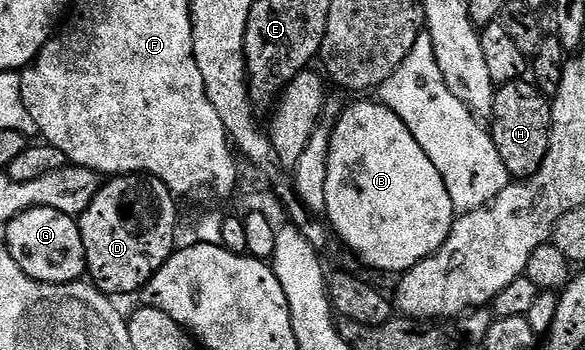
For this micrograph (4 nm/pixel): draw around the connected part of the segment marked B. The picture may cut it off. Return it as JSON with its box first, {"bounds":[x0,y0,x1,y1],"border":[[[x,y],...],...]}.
{"bounds":[325,101,457,273],"border":[[[378,101],[351,103],[331,127],[331,144],[327,154],[325,177],[325,218],[331,222],[339,239],[364,263],[375,271],[402,273],[428,259],[449,237],[457,212],[445,189],[437,165],[425,157],[425,149],[417,145],[417,137],[409,133],[405,121]]]}

